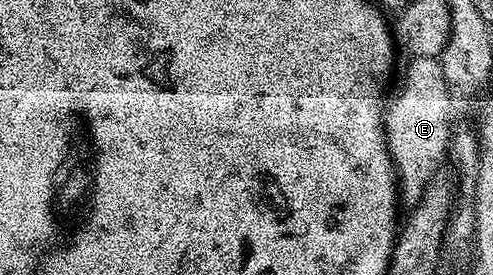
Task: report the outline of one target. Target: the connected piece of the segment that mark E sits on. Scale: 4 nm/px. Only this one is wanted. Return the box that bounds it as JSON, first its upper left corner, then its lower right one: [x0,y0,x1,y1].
[383,57,455,205]

